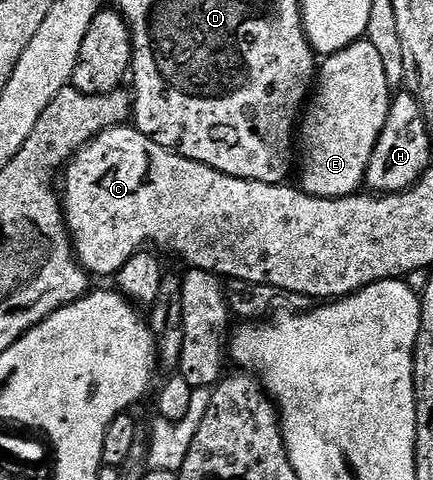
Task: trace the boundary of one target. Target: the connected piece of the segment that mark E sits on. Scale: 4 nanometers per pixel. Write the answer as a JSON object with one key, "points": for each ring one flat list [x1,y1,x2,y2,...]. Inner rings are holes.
{"points":[[357,40,355,44,349,44,344,50,333,52,321,61,316,87,300,120,300,187,303,192,309,196,336,198,355,195,365,185,368,162,372,162,372,150,376,150,376,142,388,122,391,99,392,86,388,82,388,74,384,72,384,61,370,40]]}

